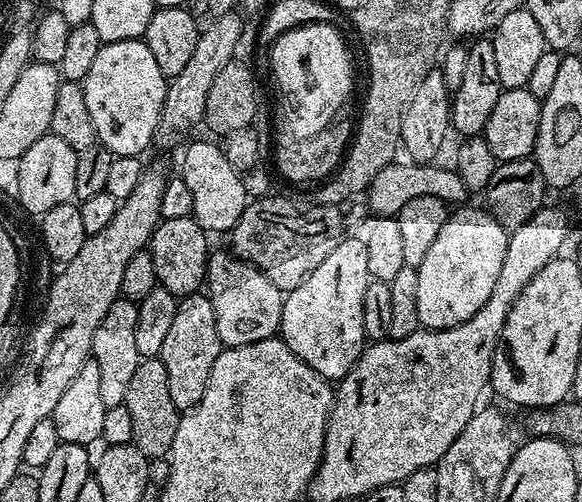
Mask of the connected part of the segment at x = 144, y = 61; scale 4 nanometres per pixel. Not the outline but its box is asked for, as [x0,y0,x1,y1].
[81,38,168,156]

